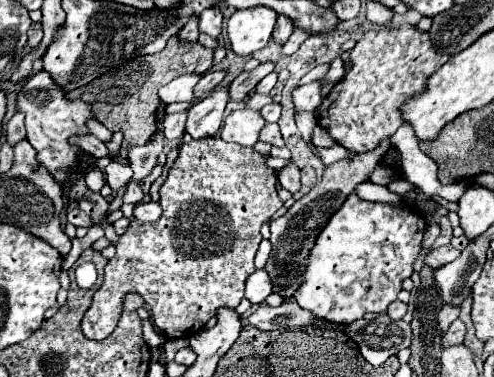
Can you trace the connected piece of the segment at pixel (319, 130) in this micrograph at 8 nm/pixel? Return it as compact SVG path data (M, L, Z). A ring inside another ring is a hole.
M320 125L314 127L314 137L312 137L312 141L314 141L316 147L332 147L332 145L336 143L336 141L328 135L328 131L326 131L324 127L320 127Z

